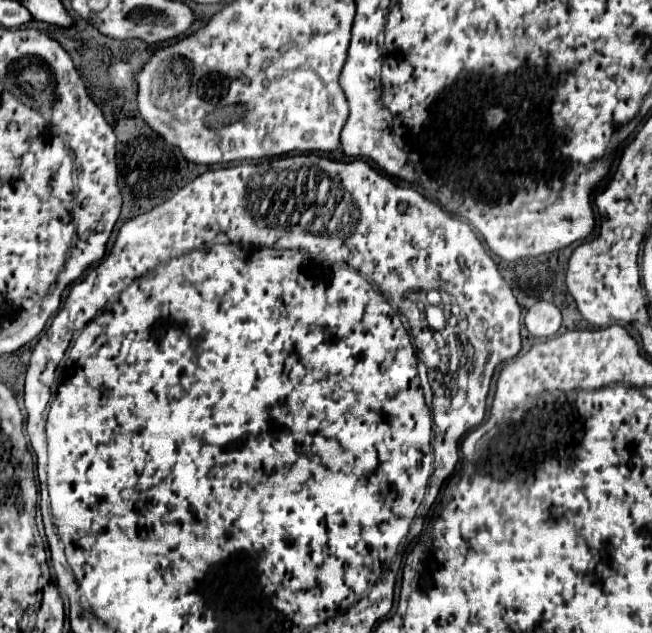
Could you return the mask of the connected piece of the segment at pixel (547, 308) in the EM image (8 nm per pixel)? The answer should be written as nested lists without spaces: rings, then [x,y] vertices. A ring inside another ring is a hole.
[[[539,300],[535,302],[525,316],[527,330],[537,338],[549,338],[553,336],[561,326],[561,312],[553,302]]]

